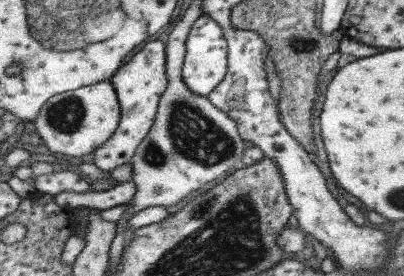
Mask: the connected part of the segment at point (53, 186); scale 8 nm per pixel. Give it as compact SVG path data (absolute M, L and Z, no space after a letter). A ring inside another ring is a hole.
M55 169L51 174L35 177L38 193L57 195L62 191L87 193L92 191L92 182L73 169Z

